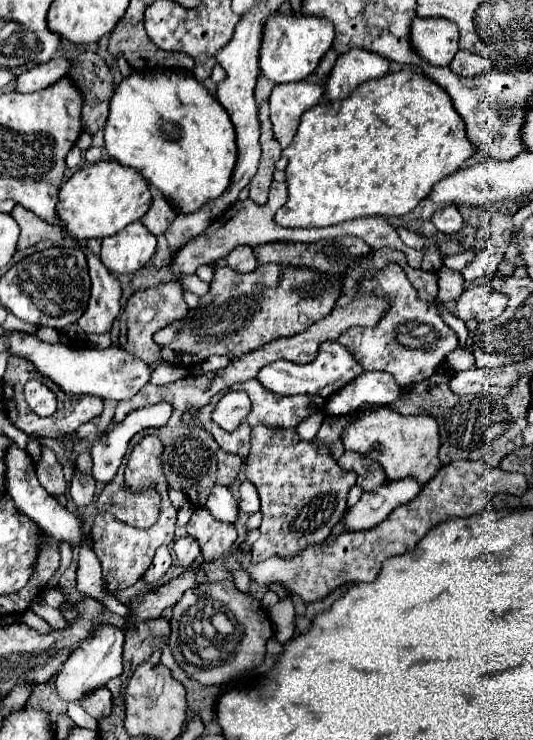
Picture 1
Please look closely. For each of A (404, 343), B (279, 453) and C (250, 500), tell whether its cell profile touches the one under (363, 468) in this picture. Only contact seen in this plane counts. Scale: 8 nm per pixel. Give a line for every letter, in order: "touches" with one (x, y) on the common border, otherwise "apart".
A: apart
B: touches (348, 470)
C: apart

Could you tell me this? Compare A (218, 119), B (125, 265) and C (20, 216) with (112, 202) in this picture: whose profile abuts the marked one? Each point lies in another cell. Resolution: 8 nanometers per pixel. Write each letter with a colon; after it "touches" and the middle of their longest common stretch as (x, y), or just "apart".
A: touches (132, 168)
B: touches (121, 229)
C: touches (62, 230)

